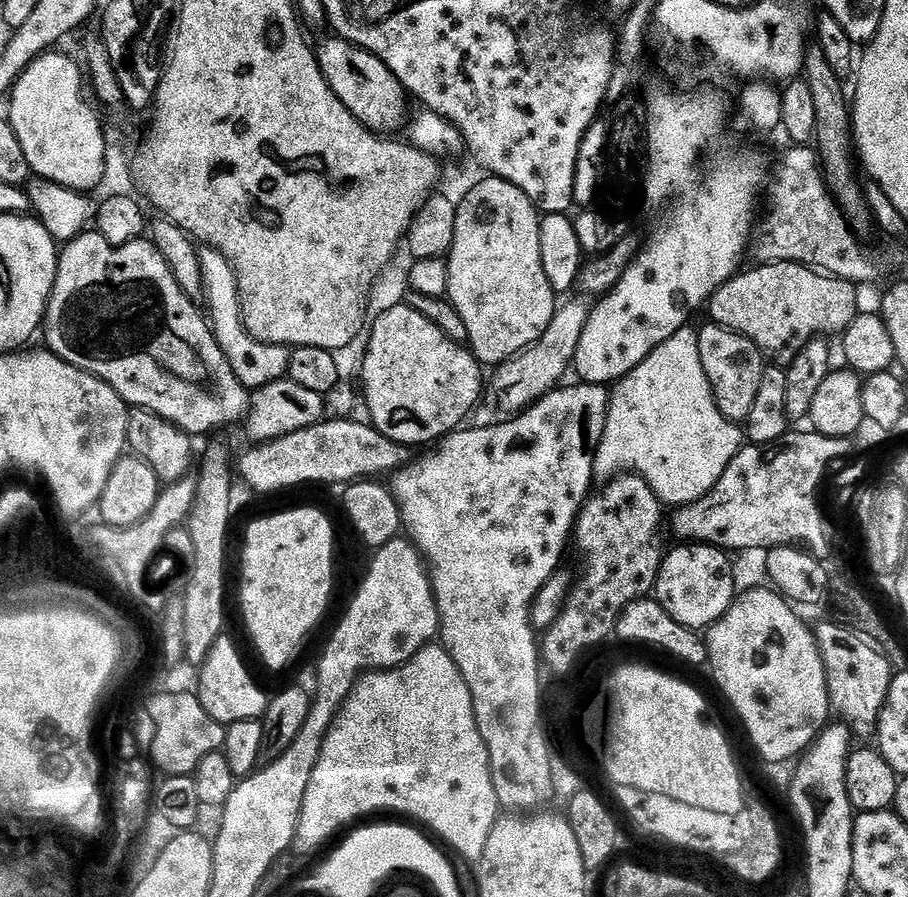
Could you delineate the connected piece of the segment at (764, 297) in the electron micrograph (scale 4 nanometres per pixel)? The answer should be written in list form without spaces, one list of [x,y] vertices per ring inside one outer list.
[[[775,263],[764,264],[761,268],[752,268],[749,272],[741,271],[724,283],[710,301],[710,309],[712,308],[710,320],[711,323],[729,328],[731,332],[750,338],[750,342],[758,345],[765,357],[772,359],[773,356],[776,359],[773,361],[788,362],[809,340],[821,334],[828,334],[824,332],[843,333],[844,329],[850,326],[852,319],[858,315],[857,285],[851,280],[840,280],[836,276],[817,272],[816,269],[808,268],[804,264]]]

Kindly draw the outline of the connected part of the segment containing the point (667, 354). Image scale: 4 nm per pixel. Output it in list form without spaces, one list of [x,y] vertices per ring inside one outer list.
[[[692,326],[680,328],[672,335],[669,340],[662,342],[652,353],[643,360],[638,366],[634,366],[634,370],[630,370],[630,374],[626,374],[611,385],[610,395],[608,397],[608,417],[606,418],[606,430],[602,434],[602,442],[596,447],[596,471],[595,475],[608,482],[621,474],[635,474],[641,476],[644,481],[654,490],[654,494],[659,498],[661,505],[681,506],[694,503],[696,500],[702,499],[715,486],[719,479],[722,478],[723,472],[729,466],[731,460],[735,458],[736,453],[742,447],[742,432],[740,432],[733,421],[728,420],[722,414],[722,410],[718,408],[718,402],[712,393],[710,382],[706,378],[706,370],[702,370],[702,354],[698,354],[698,338],[699,331]]]

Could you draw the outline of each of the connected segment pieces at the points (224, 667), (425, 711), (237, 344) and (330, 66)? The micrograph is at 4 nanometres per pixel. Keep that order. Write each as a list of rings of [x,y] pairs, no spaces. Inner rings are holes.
[[[225,634],[214,642],[210,654],[204,660],[200,672],[200,688],[198,695],[202,706],[211,714],[219,724],[225,726],[232,725],[243,720],[257,720],[263,717],[268,711],[270,703],[269,693],[264,693],[256,685],[254,677],[248,673],[248,668],[244,665],[244,660],[240,657],[240,652],[236,649],[236,644]]]
[[[433,642],[431,644],[427,644],[425,648],[423,648],[418,654],[414,654],[414,658],[410,658],[404,664],[401,664],[398,668],[389,668],[387,670],[372,670],[367,674],[361,675],[359,679],[357,679],[355,686],[352,687],[352,692],[349,694],[347,698],[345,698],[343,704],[340,706],[340,711],[337,712],[336,717],[332,720],[332,725],[330,726],[330,730],[326,734],[326,738],[324,739],[324,745],[322,746],[322,750],[320,751],[320,757],[318,758],[318,762],[314,766],[314,774],[310,774],[310,786],[306,786],[306,794],[302,798],[302,810],[300,811],[300,821],[298,822],[298,826],[296,827],[296,839],[294,841],[295,847],[298,849],[301,848],[304,852],[312,852],[315,848],[320,848],[324,843],[327,842],[328,839],[331,838],[332,835],[335,834],[339,828],[344,828],[347,824],[355,825],[357,822],[355,820],[360,820],[363,816],[368,816],[371,812],[401,812],[404,816],[413,816],[416,821],[419,822],[425,829],[433,828],[434,831],[437,832],[438,835],[441,836],[442,839],[445,840],[446,843],[449,844],[450,847],[453,848],[457,853],[455,854],[457,857],[463,858],[465,860],[471,860],[473,862],[479,861],[480,856],[486,850],[486,842],[490,838],[490,830],[496,824],[498,817],[501,815],[502,809],[500,807],[500,803],[498,802],[498,794],[494,790],[494,778],[492,777],[492,767],[490,766],[490,758],[488,757],[488,751],[486,750],[486,742],[482,738],[482,734],[478,730],[478,722],[476,721],[476,715],[474,714],[474,706],[472,705],[472,695],[470,694],[470,690],[466,686],[466,682],[462,678],[462,674],[458,670],[458,666],[454,662],[454,658],[450,658],[450,654],[446,651],[446,649],[441,646],[439,643]]]
[[[201,247],[199,253],[212,331],[215,332],[218,346],[222,354],[226,354],[226,362],[230,362],[230,370],[234,370],[238,382],[242,382],[249,390],[259,390],[262,386],[270,386],[270,382],[285,379],[289,375],[288,367],[292,362],[292,352],[283,344],[267,344],[255,340],[244,329],[244,320],[240,316],[240,291],[236,285],[235,272],[226,262],[224,255],[215,252],[213,248]]]
[[[331,39],[315,49],[316,60],[342,106],[346,106],[346,110],[350,110],[350,114],[354,114],[354,118],[372,132],[396,134],[408,116],[409,97],[403,84],[374,54],[349,40]]]

